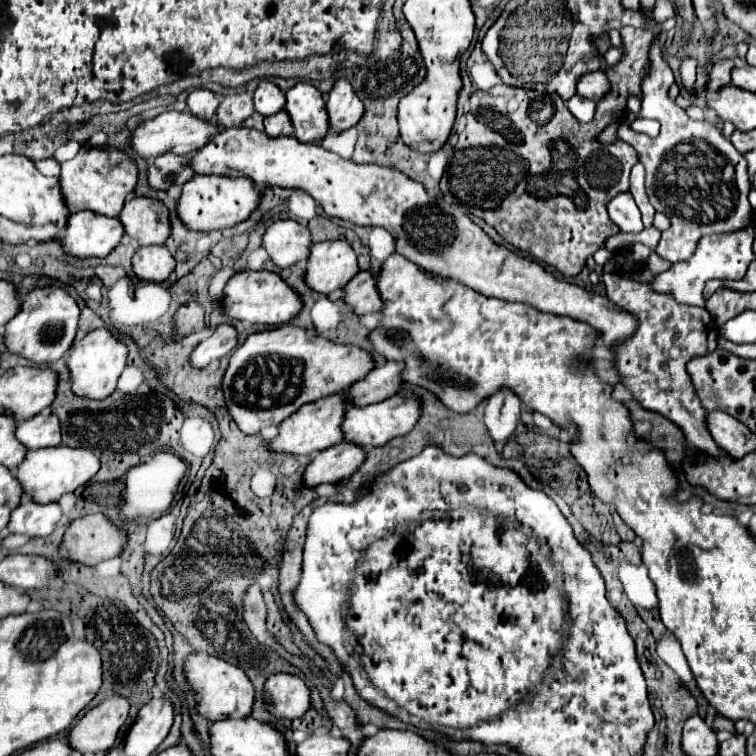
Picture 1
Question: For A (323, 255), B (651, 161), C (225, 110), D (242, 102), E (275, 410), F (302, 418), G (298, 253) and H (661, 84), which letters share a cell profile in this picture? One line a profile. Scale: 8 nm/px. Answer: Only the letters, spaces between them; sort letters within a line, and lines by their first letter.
A
B H
C D
E
F
G

